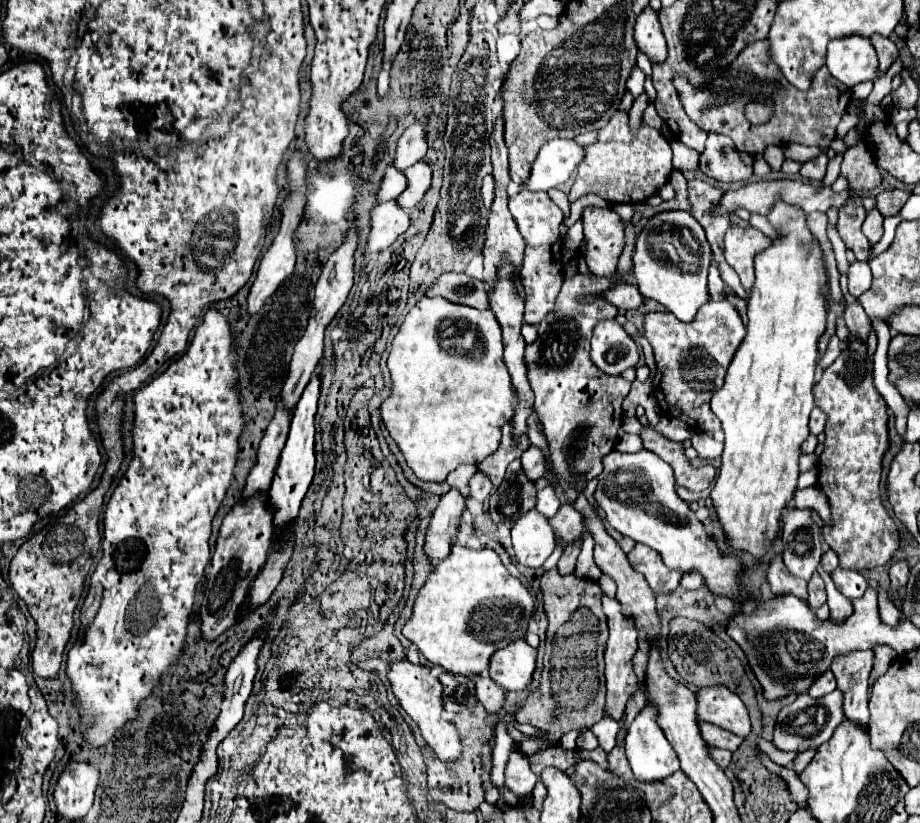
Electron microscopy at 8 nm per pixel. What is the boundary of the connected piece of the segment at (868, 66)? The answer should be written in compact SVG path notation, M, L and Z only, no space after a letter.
M848 35L828 45L826 67L846 87L854 87L876 77L878 57L868 37Z

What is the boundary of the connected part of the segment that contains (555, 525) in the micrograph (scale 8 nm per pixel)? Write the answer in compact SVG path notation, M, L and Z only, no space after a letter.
M570 503L564 505L564 507L560 507L558 515L552 517L550 523L552 523L552 529L554 529L556 539L558 539L558 537L564 539L564 543L570 543L572 539L582 537L582 533L584 533L582 515L580 515L576 509L572 509Z

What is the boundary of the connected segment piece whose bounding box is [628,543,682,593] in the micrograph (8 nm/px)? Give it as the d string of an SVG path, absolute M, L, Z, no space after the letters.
M636 543L634 549L628 553L628 561L636 571L640 571L646 577L654 593L670 593L678 587L682 571L672 571L664 567L658 551L652 551L650 547Z

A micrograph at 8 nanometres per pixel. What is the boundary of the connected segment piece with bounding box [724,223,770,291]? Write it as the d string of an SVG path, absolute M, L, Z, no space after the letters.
M732 223L726 231L724 245L724 257L728 265L738 273L742 287L750 291L754 283L754 257L766 245L770 245L770 239L754 227L742 227L738 223Z

